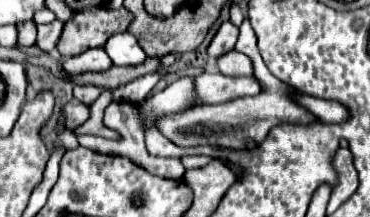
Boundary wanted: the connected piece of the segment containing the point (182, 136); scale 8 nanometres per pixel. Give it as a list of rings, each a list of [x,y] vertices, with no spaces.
[[[248,18],[240,26],[240,38],[236,42],[236,50],[240,50],[252,58],[254,76],[258,76],[264,90],[256,96],[242,96],[242,98],[234,98],[234,100],[228,100],[224,104],[214,104],[214,106],[198,106],[198,108],[158,120],[160,130],[174,144],[180,144],[180,146],[212,144],[212,146],[220,146],[220,148],[254,148],[256,144],[260,144],[266,138],[268,130],[274,126],[280,126],[280,124],[306,126],[306,124],[318,122],[318,116],[314,116],[312,112],[306,112],[306,108],[302,108],[302,104],[298,104],[296,100],[290,100],[290,96],[296,96],[296,90],[292,86],[286,86],[284,82],[280,82],[278,78],[274,78],[270,74],[270,70],[266,68],[266,64],[260,58],[260,52],[256,46],[256,36],[254,36],[254,30],[250,28]]]

